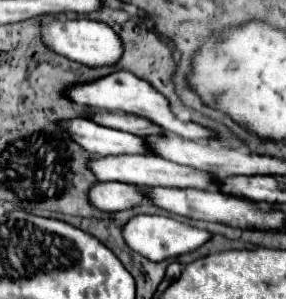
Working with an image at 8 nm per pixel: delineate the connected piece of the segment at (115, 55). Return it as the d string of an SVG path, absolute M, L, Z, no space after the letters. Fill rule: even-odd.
M73 19L73 21L51 21L43 25L43 41L47 47L51 47L55 53L83 63L87 67L109 67L119 63L123 55L123 45L119 35L101 21L91 19Z

